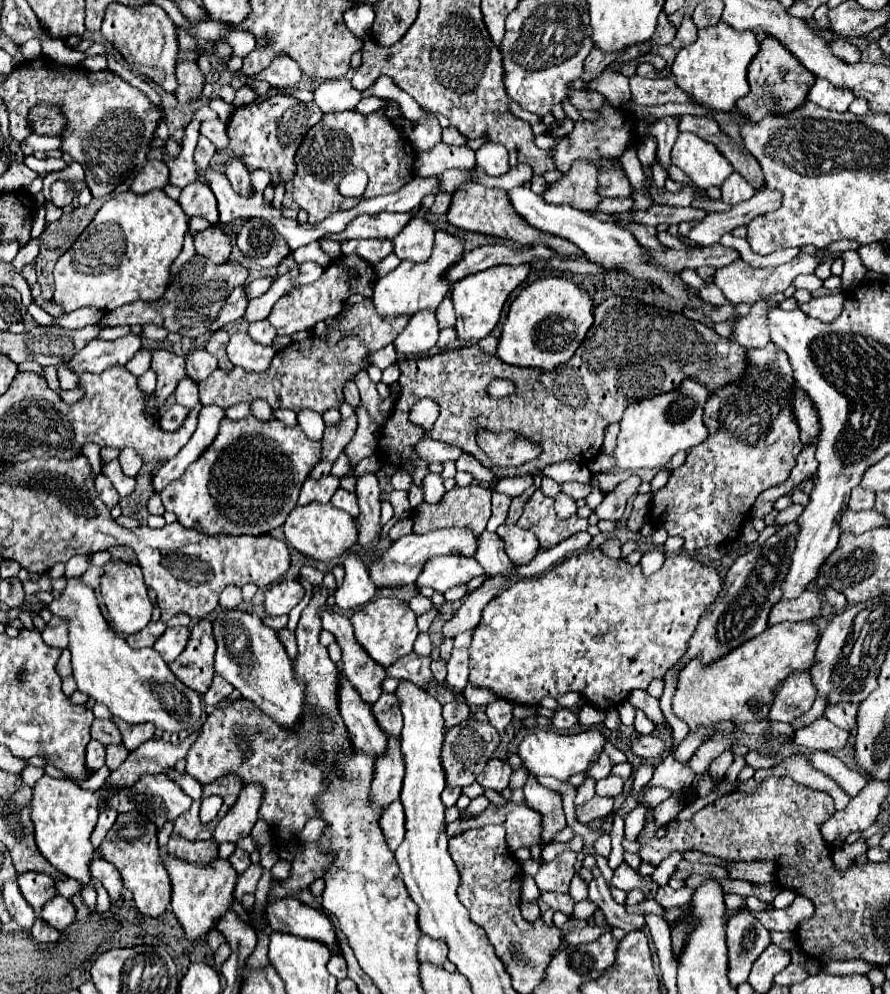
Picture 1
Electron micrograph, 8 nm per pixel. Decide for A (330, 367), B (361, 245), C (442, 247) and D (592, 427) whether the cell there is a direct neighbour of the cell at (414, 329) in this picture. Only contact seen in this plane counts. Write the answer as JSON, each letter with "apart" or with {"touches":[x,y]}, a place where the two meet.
{"A":{"touches":[402,329]},"B":"apart","C":{"touches":[422,309]},"D":{"touches":[416,356]}}

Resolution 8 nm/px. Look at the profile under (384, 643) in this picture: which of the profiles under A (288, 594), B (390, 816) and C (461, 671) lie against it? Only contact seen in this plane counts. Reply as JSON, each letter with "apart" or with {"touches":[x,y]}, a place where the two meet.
{"A":"apart","B":"apart","C":"apart"}

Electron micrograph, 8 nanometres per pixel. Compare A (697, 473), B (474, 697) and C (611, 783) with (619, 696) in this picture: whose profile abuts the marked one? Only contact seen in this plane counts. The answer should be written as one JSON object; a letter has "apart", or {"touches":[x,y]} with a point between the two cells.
{"A":{"touches":[688,553]},"B":{"touches":[484,686]},"C":"apart"}

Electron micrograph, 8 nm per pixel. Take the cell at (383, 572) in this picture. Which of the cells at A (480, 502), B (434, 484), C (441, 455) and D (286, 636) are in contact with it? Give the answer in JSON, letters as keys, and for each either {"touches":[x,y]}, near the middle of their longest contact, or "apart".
{"A":{"touches":[447,527]},"B":"apart","C":"apart","D":"apart"}

